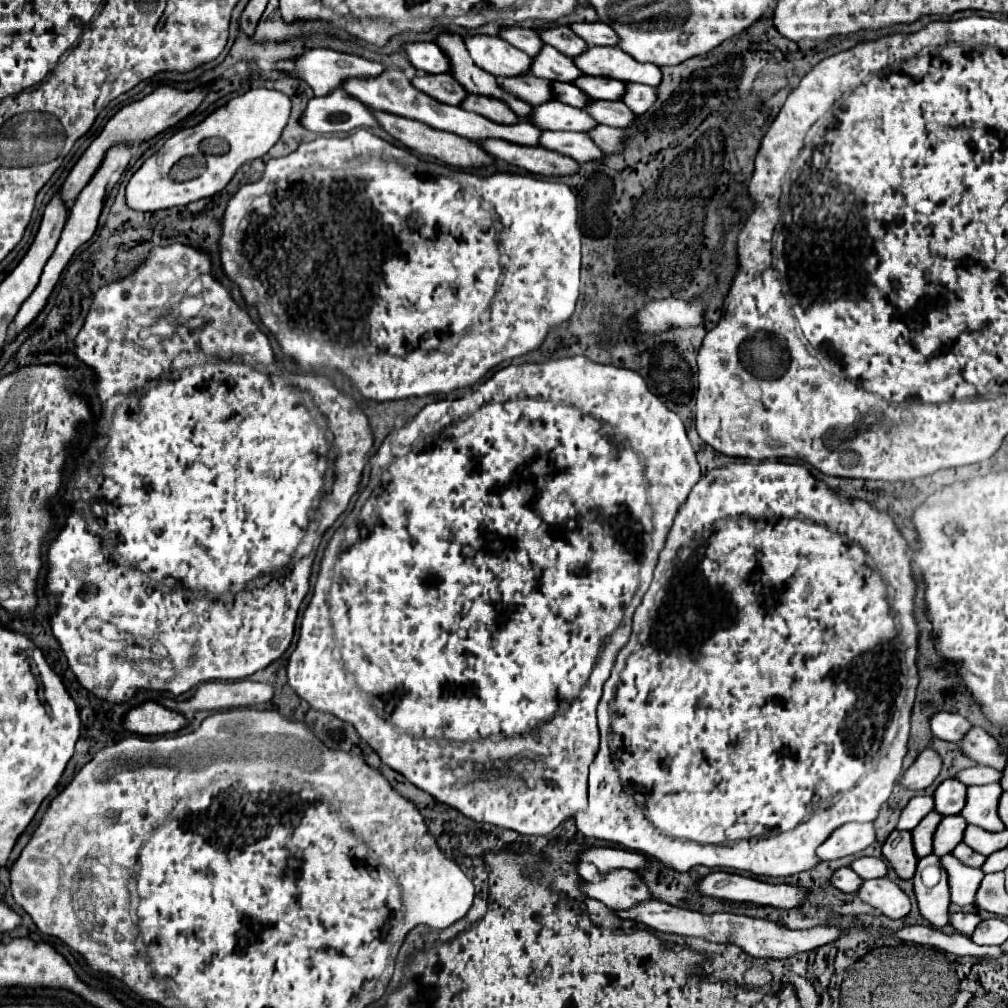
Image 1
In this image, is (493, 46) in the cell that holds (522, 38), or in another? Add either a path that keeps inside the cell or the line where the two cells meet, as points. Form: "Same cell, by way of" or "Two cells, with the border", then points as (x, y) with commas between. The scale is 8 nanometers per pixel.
Two cells, with the border (499, 36), (502, 39), (508, 41), (510, 45), (517, 47), (518, 49), (520, 49), (520, 51), (527, 53), (530, 57), (533, 58)

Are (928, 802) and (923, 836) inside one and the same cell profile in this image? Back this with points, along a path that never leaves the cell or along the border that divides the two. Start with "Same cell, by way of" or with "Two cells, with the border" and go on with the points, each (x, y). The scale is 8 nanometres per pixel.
Two cells, with the border (912, 832), (915, 828), (917, 828), (919, 824), (921, 824), (923, 820), (925, 820), (925, 818), (928, 816), (928, 813), (934, 812), (935, 810)

